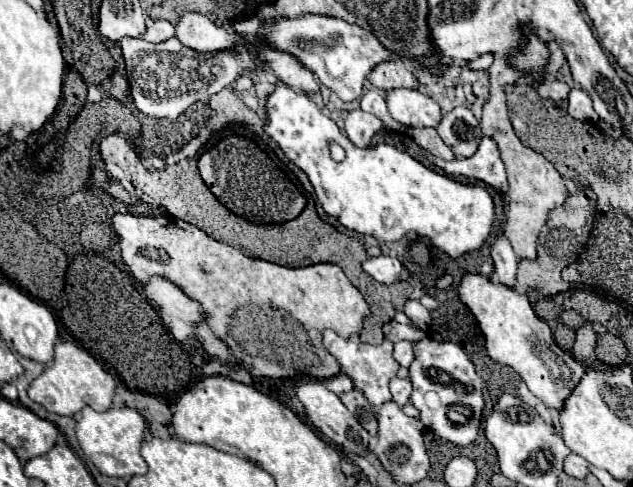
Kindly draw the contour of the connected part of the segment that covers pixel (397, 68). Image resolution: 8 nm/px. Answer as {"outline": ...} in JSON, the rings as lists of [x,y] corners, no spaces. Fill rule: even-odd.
{"outline":[[[391,59],[383,61],[373,67],[371,75],[367,75],[369,83],[377,89],[395,89],[395,87],[407,87],[407,89],[417,89],[417,79],[411,71],[405,69],[401,59]]]}

